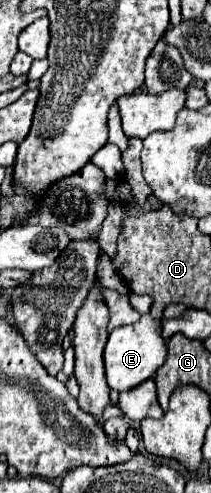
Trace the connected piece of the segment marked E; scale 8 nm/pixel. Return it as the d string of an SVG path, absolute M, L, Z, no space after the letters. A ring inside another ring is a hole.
M143 315L133 325L113 329L109 333L105 347L105 375L109 389L121 393L147 381L149 377L155 375L161 363L165 363L165 355L167 355L167 343L165 339L161 339L161 335L157 335L157 319L151 319L151 315Z

